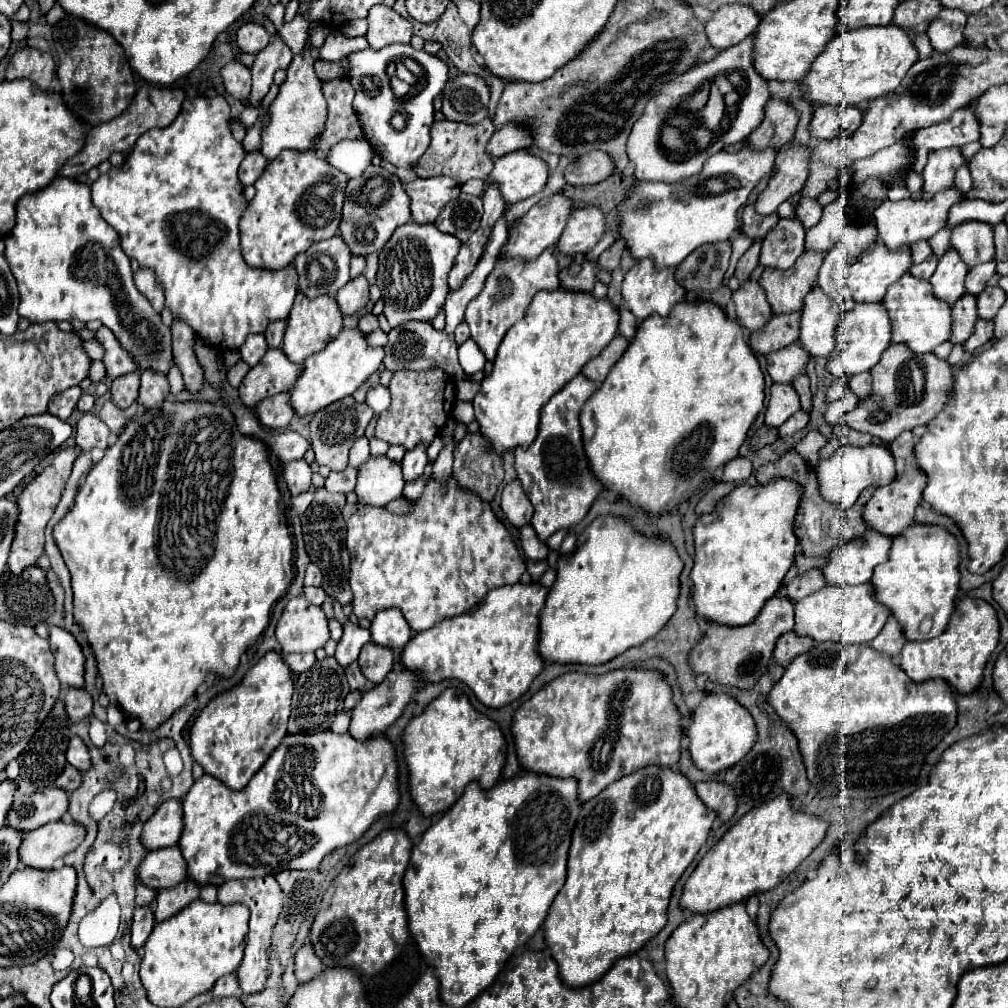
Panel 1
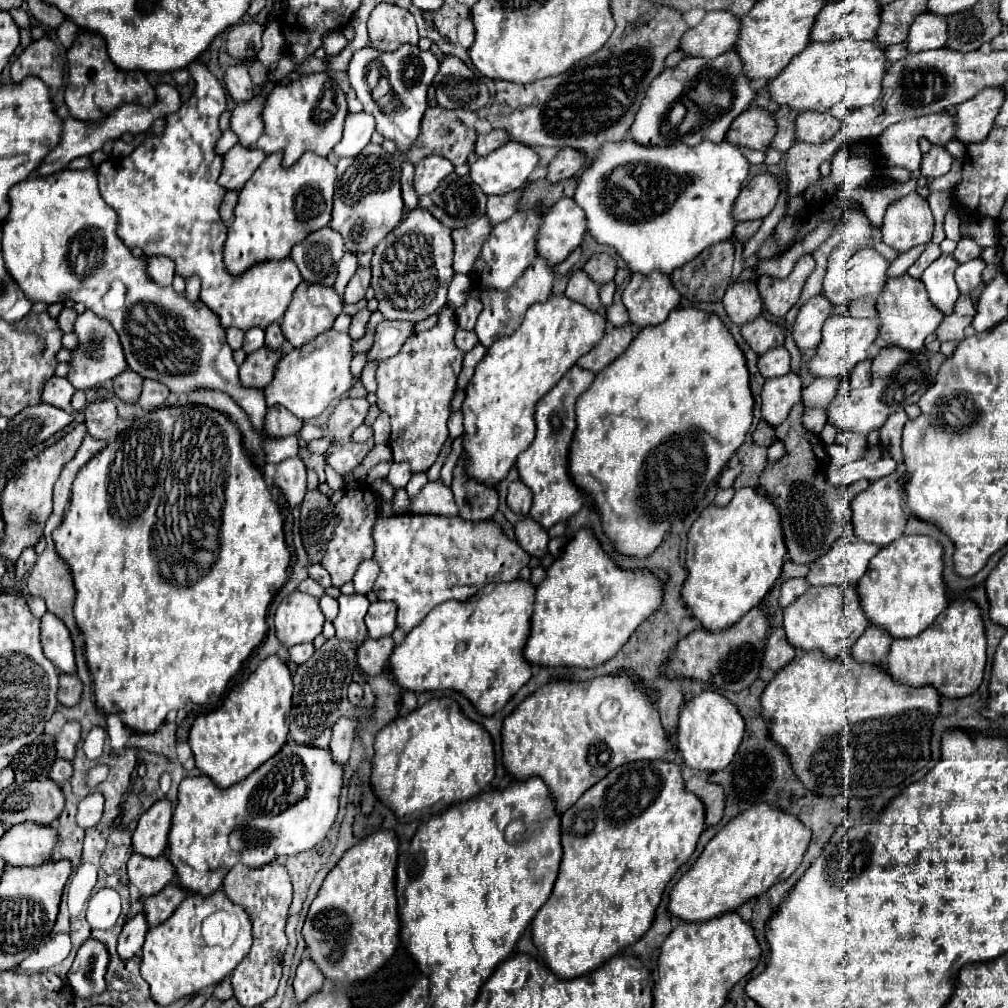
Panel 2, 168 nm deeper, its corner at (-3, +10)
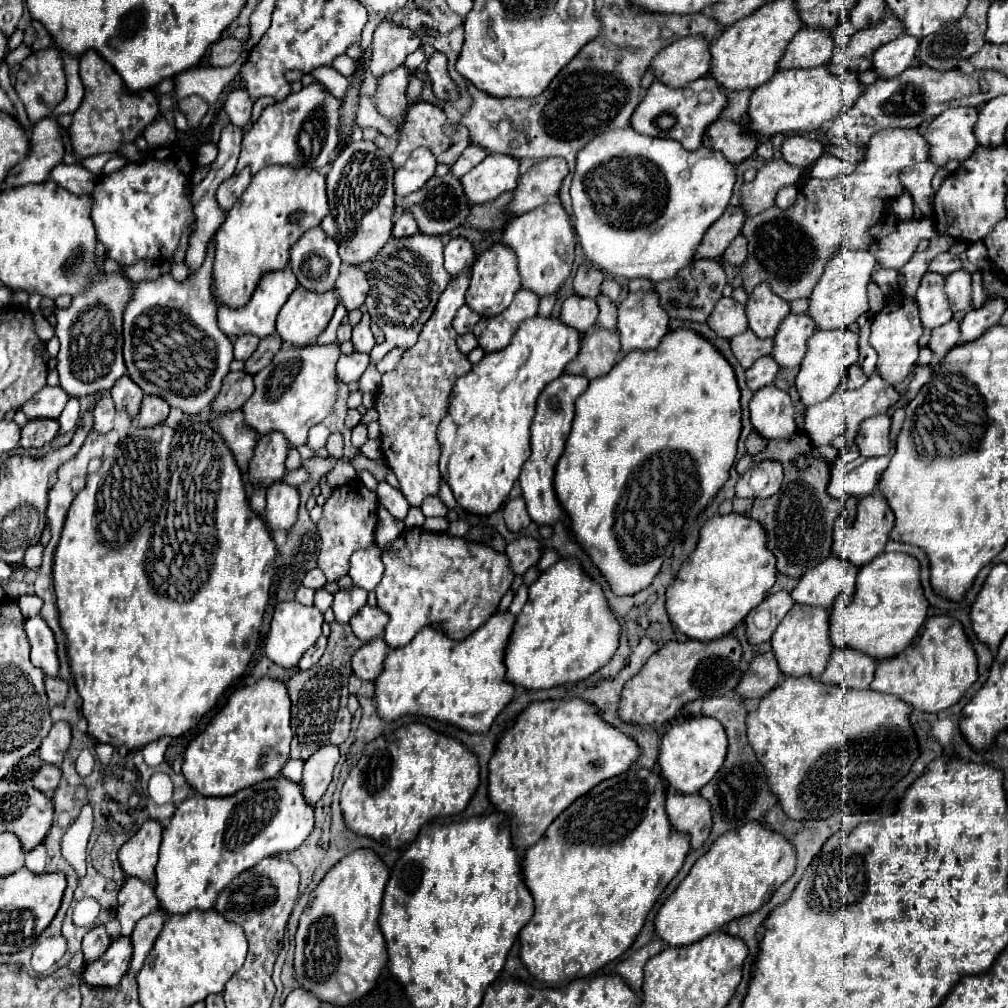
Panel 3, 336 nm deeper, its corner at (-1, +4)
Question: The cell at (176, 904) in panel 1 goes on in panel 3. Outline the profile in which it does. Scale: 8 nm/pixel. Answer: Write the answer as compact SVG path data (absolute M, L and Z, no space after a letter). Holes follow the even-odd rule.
M156 910L156 912L148 914L146 918L142 918L142 920L136 924L136 928L134 928L132 936L130 936L130 940L132 940L132 960L130 960L128 972L134 972L134 974L140 972L140 968L142 968L148 952L150 952L152 946L154 946L156 936L158 936L160 930L162 930L164 920L166 920L166 912Z

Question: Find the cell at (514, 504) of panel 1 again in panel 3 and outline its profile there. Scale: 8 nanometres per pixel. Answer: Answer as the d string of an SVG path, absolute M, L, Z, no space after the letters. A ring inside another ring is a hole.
M522 498L508 500L504 506L504 520L506 520L506 526L510 532L520 532L520 530L528 528L528 524L532 520L526 512L526 502Z

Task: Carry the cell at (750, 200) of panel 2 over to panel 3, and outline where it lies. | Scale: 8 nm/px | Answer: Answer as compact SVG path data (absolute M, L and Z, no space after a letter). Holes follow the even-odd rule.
M740 206L728 208L720 220L716 220L708 232L704 232L704 240L700 242L700 248L696 250L696 260L698 258L720 258L728 244L740 234L742 224L744 224L746 214L742 212Z

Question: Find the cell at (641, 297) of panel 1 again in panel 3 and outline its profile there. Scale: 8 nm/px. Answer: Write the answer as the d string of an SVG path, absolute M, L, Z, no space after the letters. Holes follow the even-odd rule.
M656 292L630 294L618 306L620 350L652 350L668 332L668 316L658 306Z

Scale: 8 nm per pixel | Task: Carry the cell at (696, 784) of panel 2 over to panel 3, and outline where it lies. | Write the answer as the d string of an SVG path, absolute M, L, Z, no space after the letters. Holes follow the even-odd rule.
M668 792L666 814L670 824L690 836L690 846L694 850L702 848L704 840L712 828L710 804L702 796L684 796L682 792Z

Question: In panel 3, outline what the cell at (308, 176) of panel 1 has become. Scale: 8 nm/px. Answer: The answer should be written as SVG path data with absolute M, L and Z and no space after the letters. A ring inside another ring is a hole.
M268 166L262 168L256 176L252 176L246 192L236 200L232 210L226 214L224 224L218 228L214 236L214 266L212 266L212 298L216 304L224 304L230 308L240 308L248 304L252 292L260 278L268 272L282 270L288 264L290 246L310 228L320 226L322 218L328 214L326 200L326 178L312 168L294 170L290 166Z

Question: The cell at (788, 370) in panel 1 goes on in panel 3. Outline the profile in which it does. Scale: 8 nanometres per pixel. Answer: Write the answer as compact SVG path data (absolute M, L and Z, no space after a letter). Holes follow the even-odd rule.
M764 356L746 370L746 384L752 392L756 392L756 390L772 384L776 374L778 374L778 364L772 360L772 356Z

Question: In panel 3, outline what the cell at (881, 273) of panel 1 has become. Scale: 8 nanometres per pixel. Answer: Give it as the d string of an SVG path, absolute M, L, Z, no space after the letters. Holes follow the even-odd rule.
M844 250L838 254L826 268L824 276L816 284L812 296L810 296L810 308L808 314L816 322L820 330L842 330L848 328L852 322L858 320L864 312L868 312L868 298L866 298L866 286L870 282L870 274L876 266L872 252L858 252L858 250Z

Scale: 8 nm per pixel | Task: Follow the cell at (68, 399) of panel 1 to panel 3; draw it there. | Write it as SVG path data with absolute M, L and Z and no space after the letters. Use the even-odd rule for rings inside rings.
M44 386L28 404L24 404L24 414L28 420L40 420L40 418L50 418L56 420L60 412L64 410L68 402L68 394L60 386Z

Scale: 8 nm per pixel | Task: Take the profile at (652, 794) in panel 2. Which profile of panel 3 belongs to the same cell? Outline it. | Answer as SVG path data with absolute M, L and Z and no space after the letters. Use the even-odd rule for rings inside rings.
M628 770L600 782L574 800L522 856L522 876L534 896L536 912L520 930L520 958L528 972L548 984L584 977L622 956L642 930L642 924L668 882L678 874L690 850L686 834L674 832L664 816L666 784L658 774Z

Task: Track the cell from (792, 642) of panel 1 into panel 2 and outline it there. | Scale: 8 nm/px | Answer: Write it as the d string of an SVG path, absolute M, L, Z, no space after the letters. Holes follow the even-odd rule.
M778 626L772 630L772 634L766 642L764 664L770 666L774 672L778 672L782 666L792 662L798 654L800 654L800 650L794 650L794 646L790 646L790 642L786 642L786 634L784 634L782 626Z

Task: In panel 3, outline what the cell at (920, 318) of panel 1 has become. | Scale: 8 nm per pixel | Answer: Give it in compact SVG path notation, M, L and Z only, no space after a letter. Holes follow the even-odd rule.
M902 298L902 300L890 300L874 318L872 318L872 334L870 344L878 352L878 364L876 372L884 378L886 384L898 386L904 382L918 360L918 338L922 336L922 324L920 324L920 310L914 300Z

